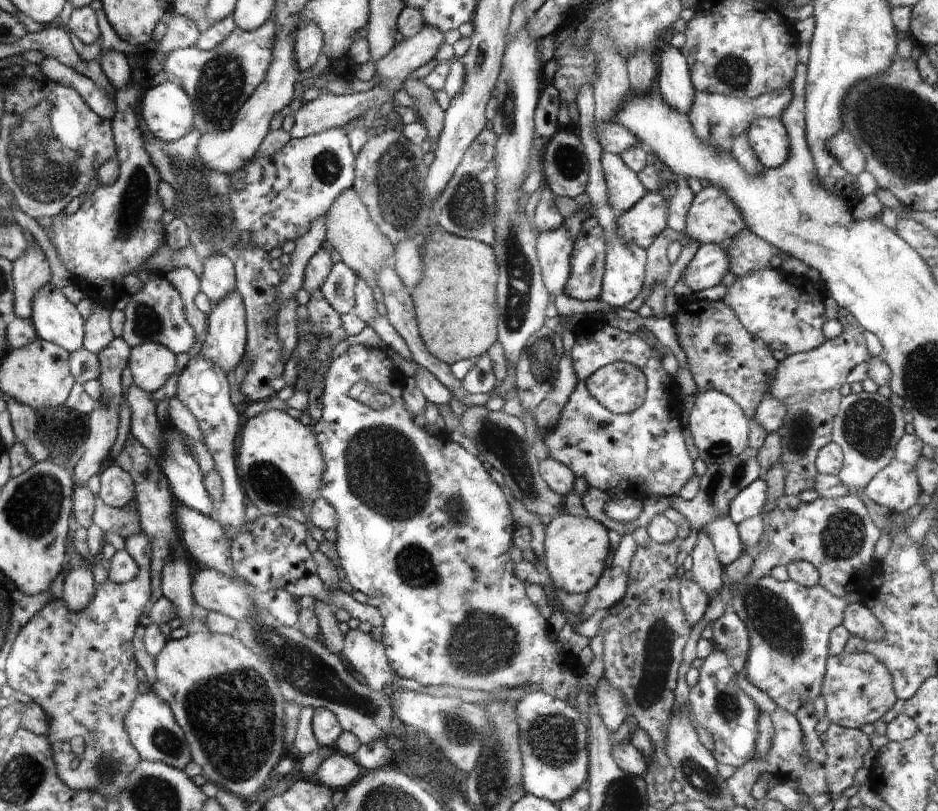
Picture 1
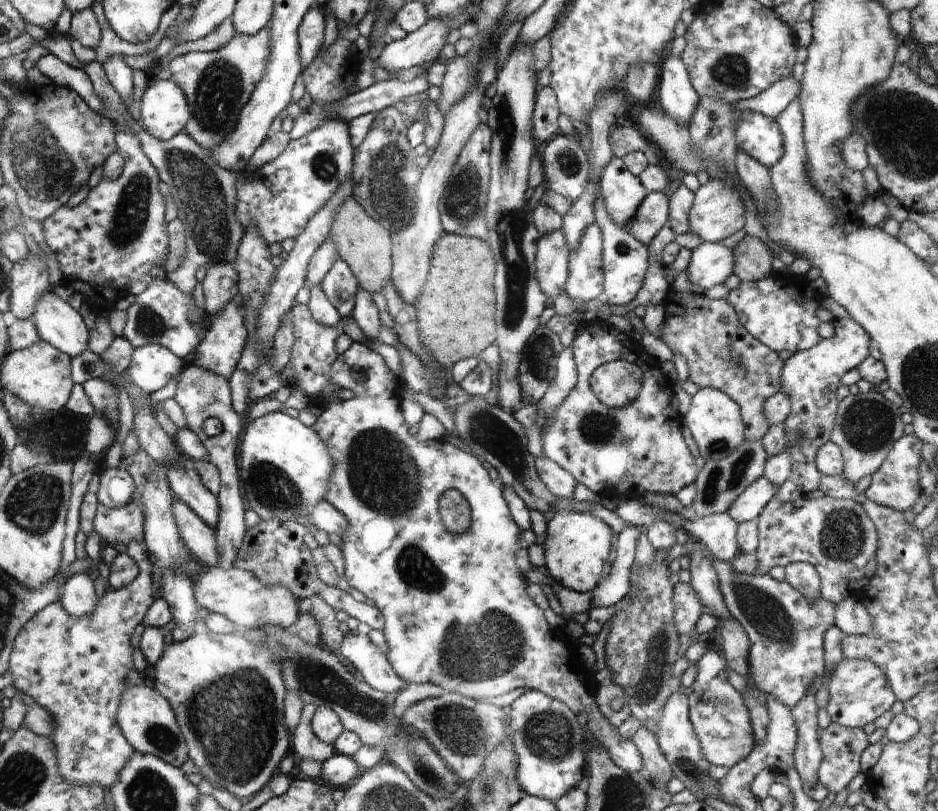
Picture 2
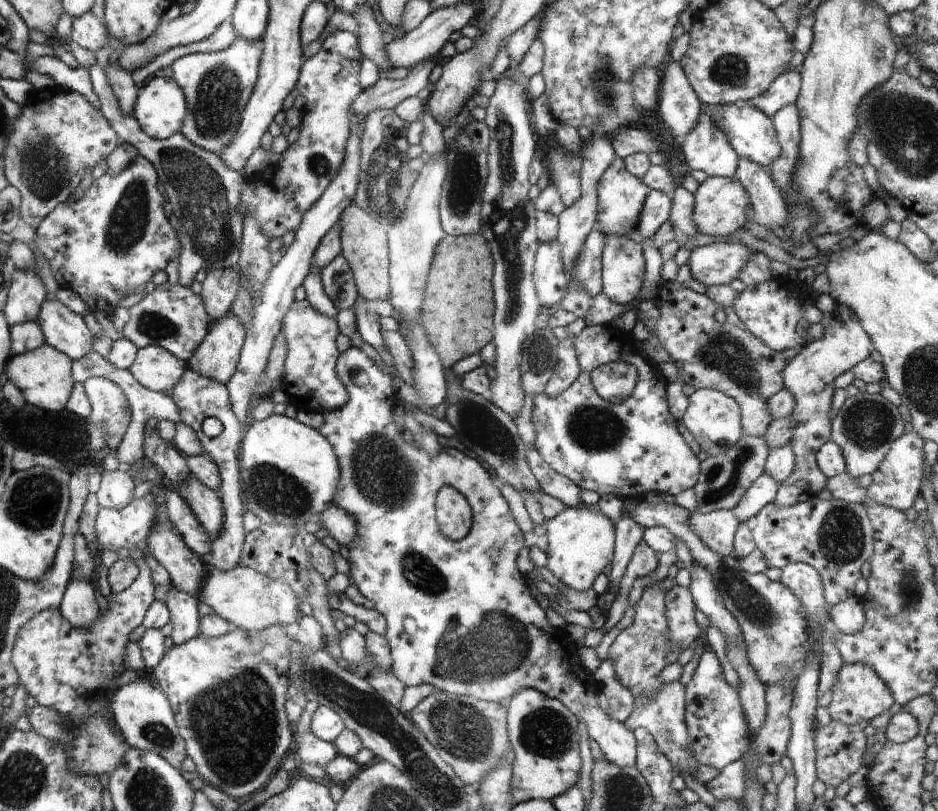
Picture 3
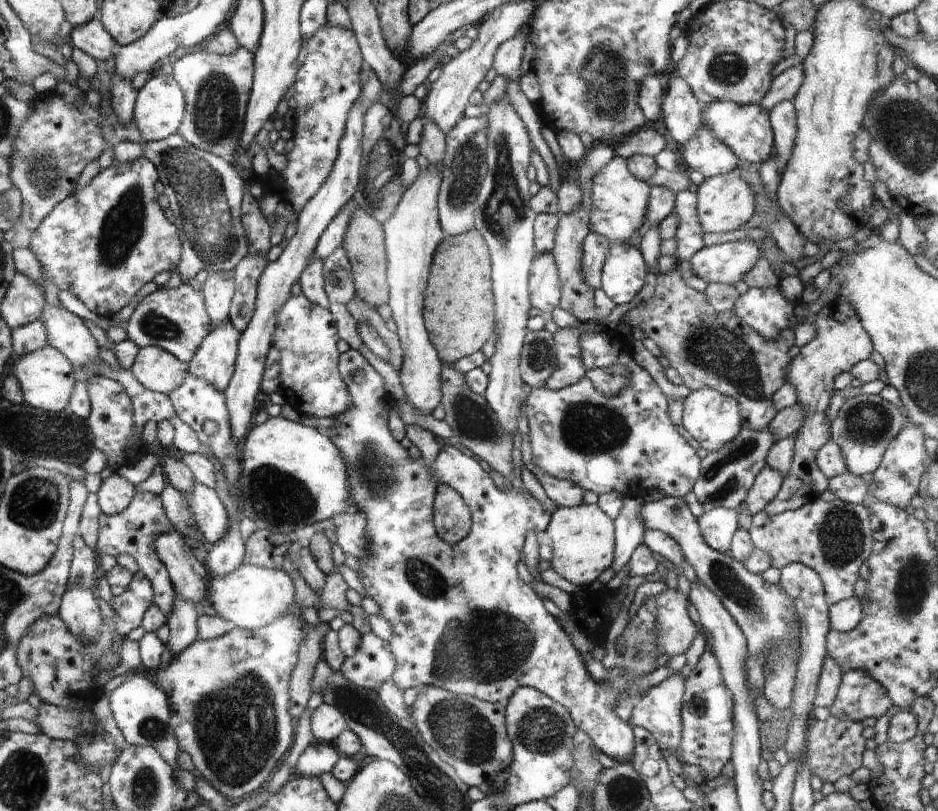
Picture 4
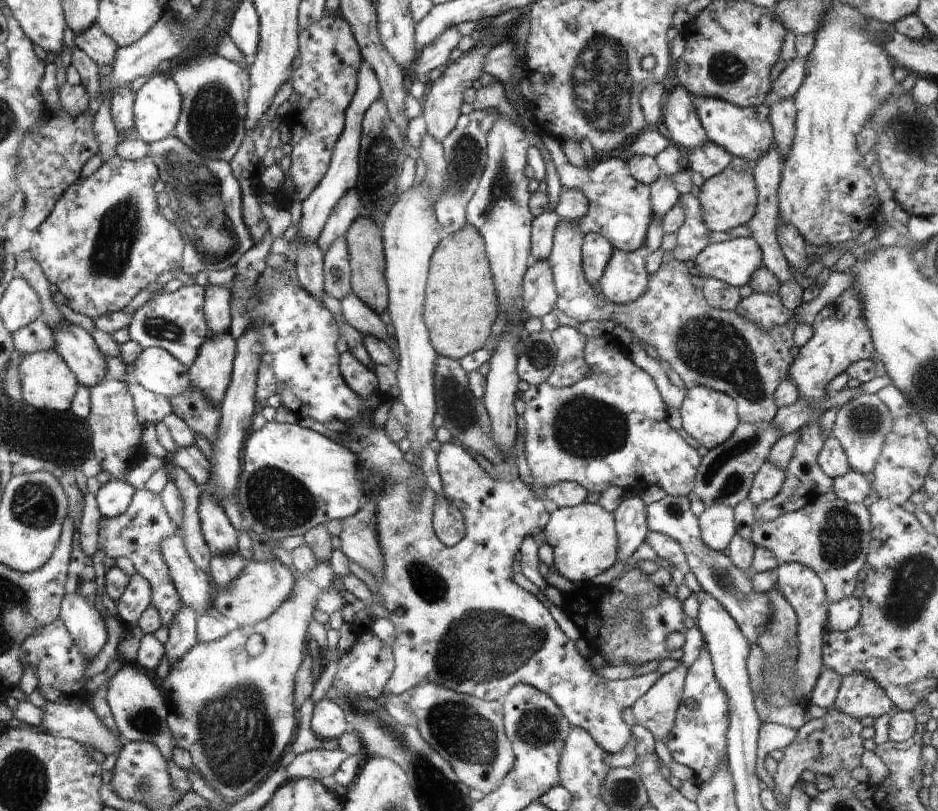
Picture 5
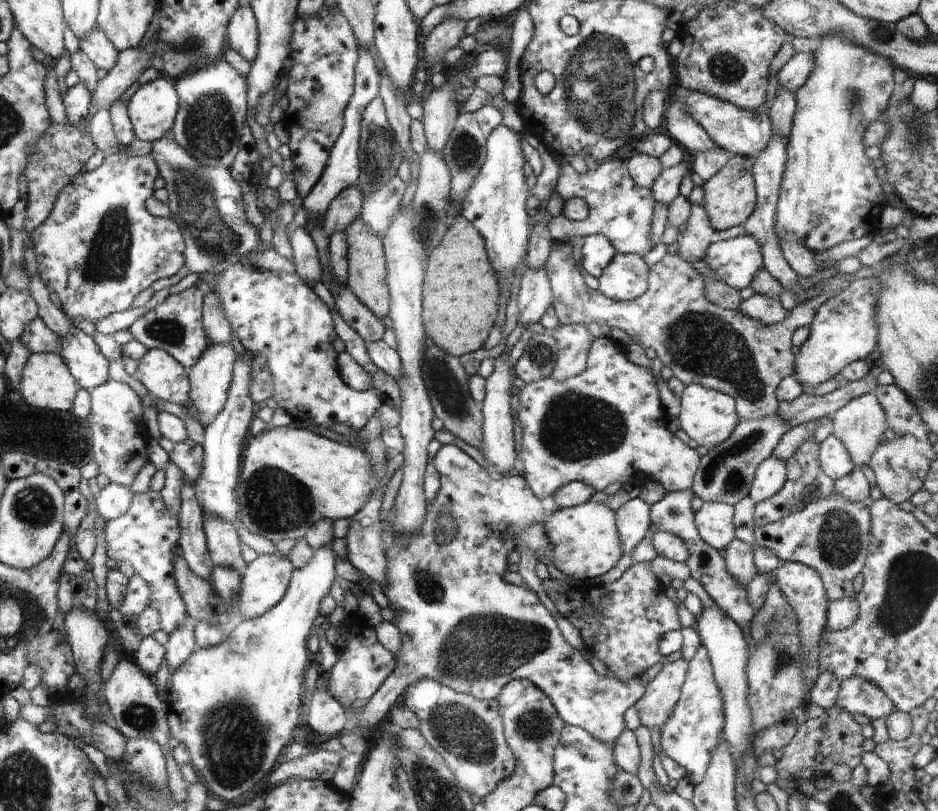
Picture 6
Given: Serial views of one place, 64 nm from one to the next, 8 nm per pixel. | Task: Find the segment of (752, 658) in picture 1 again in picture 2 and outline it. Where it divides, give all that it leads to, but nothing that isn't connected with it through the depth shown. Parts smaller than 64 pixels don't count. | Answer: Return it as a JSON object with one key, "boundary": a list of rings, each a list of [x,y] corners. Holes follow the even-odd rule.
{"boundary":[[[713,555],[710,560],[726,609],[748,636],[748,663],[754,684],[790,709],[806,692],[820,690],[824,674],[824,632],[835,626],[835,604],[823,597],[810,602],[788,582],[776,581],[767,573],[738,573],[732,566],[733,560],[725,562]]]}

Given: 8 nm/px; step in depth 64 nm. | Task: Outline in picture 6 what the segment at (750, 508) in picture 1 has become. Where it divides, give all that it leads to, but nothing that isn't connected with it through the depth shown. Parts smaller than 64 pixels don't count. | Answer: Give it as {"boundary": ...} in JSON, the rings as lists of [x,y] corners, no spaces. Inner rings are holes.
{"boundary":[[[770,455],[757,466],[749,497],[755,503],[769,499],[784,486],[786,477],[785,462]]]}

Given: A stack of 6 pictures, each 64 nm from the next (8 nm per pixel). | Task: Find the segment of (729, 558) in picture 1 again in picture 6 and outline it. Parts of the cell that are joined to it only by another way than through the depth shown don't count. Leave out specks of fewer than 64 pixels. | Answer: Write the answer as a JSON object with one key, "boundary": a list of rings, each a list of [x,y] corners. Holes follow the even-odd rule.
{"boundary":[[[707,502],[694,513],[694,518],[702,540],[718,552],[724,552],[728,543],[735,538],[733,505]]]}

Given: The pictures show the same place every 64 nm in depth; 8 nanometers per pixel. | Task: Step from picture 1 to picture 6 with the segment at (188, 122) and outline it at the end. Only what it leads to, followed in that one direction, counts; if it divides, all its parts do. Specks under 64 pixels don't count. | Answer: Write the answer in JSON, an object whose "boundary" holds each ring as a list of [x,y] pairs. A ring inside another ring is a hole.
{"boundary":[[[160,73],[156,79],[140,85],[129,99],[135,136],[151,143],[160,140],[174,126],[178,107],[178,93],[168,76]]]}

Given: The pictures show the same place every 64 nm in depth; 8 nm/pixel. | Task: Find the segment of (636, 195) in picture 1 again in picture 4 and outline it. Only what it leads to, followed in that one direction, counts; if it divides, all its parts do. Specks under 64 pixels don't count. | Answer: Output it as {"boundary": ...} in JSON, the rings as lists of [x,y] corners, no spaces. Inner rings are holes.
{"boundary":[[[614,157],[596,173],[591,188],[591,232],[605,236],[612,243],[632,243],[632,237],[639,234],[645,223],[651,186],[644,180],[637,179],[627,167],[622,157]]]}

